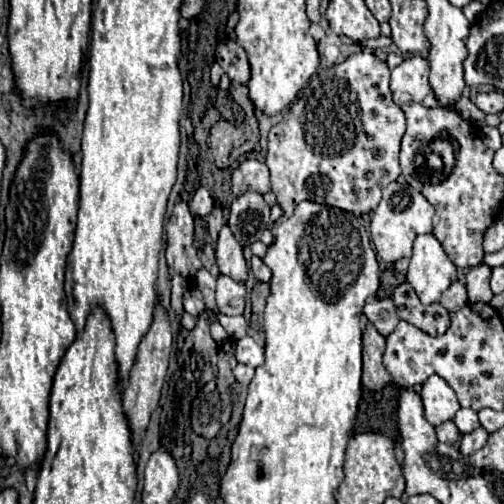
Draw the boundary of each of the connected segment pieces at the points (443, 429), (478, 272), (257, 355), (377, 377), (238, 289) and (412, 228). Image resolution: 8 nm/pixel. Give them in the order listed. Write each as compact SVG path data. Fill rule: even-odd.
M451 420L445 422L445 424L439 424L435 430L437 430L439 442L447 442L447 444L455 444L459 440L459 436L461 436L461 432L457 430L457 426Z
M479 264L467 274L467 294L471 304L489 302L493 298L493 292L489 288L489 272L491 268L487 264Z
M245 336L245 338L237 340L235 358L241 364L247 364L251 368L257 368L257 366L263 364L263 348L251 336Z
M361 316L361 330L363 330L363 386L369 390L381 390L385 384L391 382L391 374L383 366L383 352L385 352L385 336Z
M219 276L217 280L217 306L221 310L221 314L227 316L235 316L235 314L243 314L245 308L245 284L243 282L235 282L229 276Z
M391 182L383 190L383 198L381 198L377 210L373 212L371 228L369 228L375 250L377 250L377 256L383 262L397 262L399 258L409 258L411 248L413 248L413 240L419 234L431 232L433 214L435 214L435 208L427 202L427 198L421 192L417 192L409 184Z

